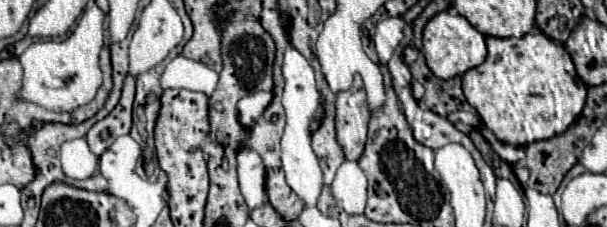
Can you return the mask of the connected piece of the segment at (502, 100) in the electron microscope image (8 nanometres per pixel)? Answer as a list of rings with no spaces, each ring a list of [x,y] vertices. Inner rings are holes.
[[[535,30],[523,38],[487,38],[487,50],[487,60],[465,72],[463,92],[497,140],[527,146],[563,134],[579,118],[587,86],[579,80],[563,44]]]

